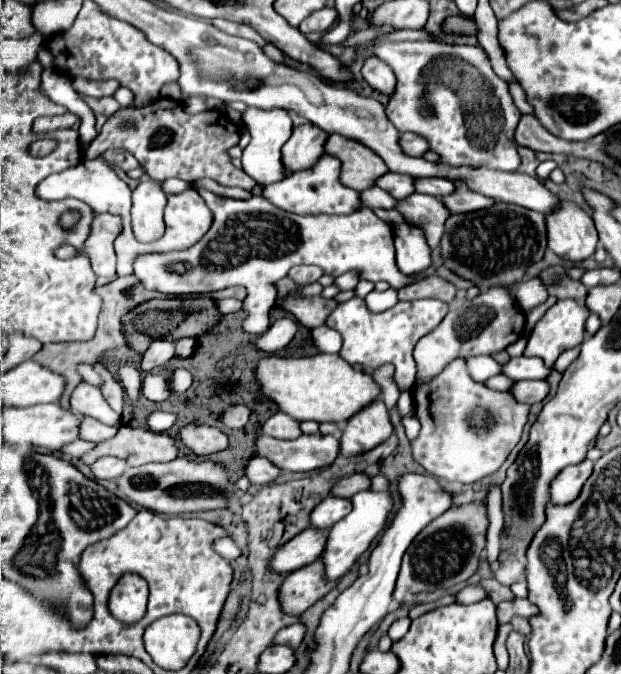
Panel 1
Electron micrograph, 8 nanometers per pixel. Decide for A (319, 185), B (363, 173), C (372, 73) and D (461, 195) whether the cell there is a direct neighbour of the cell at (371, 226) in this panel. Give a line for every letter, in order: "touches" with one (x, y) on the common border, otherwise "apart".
A: touches (305, 215)
B: apart
C: apart
D: apart

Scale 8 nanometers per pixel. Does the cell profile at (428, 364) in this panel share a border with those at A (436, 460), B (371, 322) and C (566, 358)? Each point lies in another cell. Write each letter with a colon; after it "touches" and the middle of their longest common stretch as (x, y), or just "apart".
A: touches (440, 372)
B: touches (418, 341)
C: apart

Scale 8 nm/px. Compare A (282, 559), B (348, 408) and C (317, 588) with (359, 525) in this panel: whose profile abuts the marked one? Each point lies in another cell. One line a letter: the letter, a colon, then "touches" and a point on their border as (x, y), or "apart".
A: touches (324, 546)
B: apart
C: touches (321, 574)

